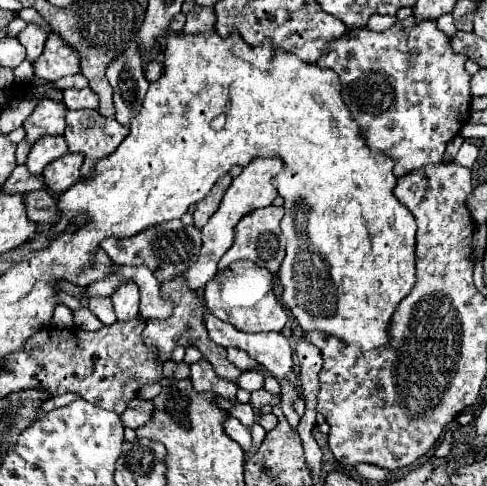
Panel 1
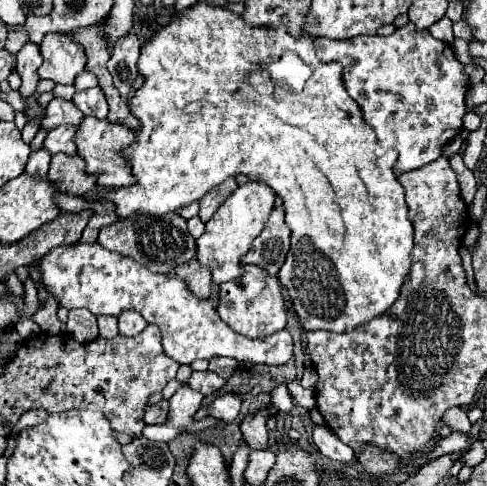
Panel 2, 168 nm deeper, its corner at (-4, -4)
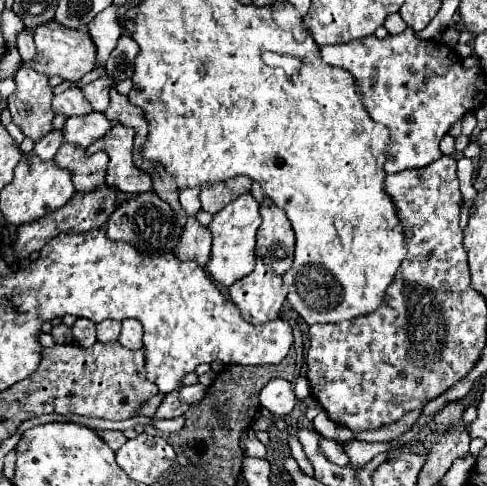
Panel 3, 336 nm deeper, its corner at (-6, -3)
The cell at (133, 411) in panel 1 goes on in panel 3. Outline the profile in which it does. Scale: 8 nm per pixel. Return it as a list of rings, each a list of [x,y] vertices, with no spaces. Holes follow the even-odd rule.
[[[173,391],[163,397],[163,401],[155,413],[155,419],[175,419],[175,417],[181,417],[187,409],[189,409],[189,403],[181,401],[179,393]]]

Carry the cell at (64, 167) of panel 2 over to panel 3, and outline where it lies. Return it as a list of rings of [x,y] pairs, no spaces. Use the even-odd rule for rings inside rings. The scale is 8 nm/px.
[[[61,145],[55,163],[63,169],[71,171],[73,185],[79,193],[89,193],[97,185],[105,183],[105,169],[107,169],[107,153],[97,151],[93,155],[87,155],[77,145]]]

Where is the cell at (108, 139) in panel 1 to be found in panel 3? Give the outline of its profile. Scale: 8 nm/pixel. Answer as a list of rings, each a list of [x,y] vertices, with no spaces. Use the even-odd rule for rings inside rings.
[[[115,125],[111,133],[97,139],[87,153],[107,151],[109,167],[107,167],[107,185],[121,189],[127,195],[139,195],[151,191],[151,175],[135,167],[131,151],[133,151],[133,129],[125,125]]]

